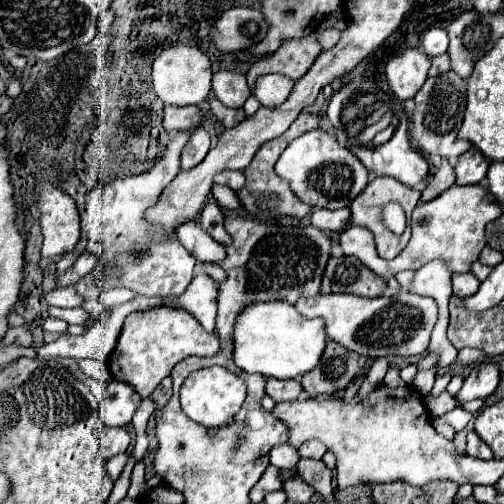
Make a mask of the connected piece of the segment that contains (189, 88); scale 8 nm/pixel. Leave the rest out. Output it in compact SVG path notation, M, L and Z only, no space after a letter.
M183 44L169 46L153 62L153 88L155 88L155 94L165 104L173 104L173 106L199 104L207 100L211 92L211 74L213 74L211 62L199 48L183 46Z

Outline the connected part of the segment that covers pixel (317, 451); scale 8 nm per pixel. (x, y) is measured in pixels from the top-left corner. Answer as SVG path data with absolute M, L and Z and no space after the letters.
M305 442L301 448L299 448L299 456L301 458L323 458L323 454L327 452L327 448L321 444L321 442Z

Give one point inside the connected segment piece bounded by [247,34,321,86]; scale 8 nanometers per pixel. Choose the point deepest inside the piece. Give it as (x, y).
(294, 58)

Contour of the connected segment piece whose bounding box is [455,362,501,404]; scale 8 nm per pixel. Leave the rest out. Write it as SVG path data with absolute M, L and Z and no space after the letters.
M481 362L477 364L471 374L465 378L463 388L459 390L459 394L455 396L461 404L475 400L475 398L487 398L489 394L495 392L497 384L499 384L499 364L495 362Z

